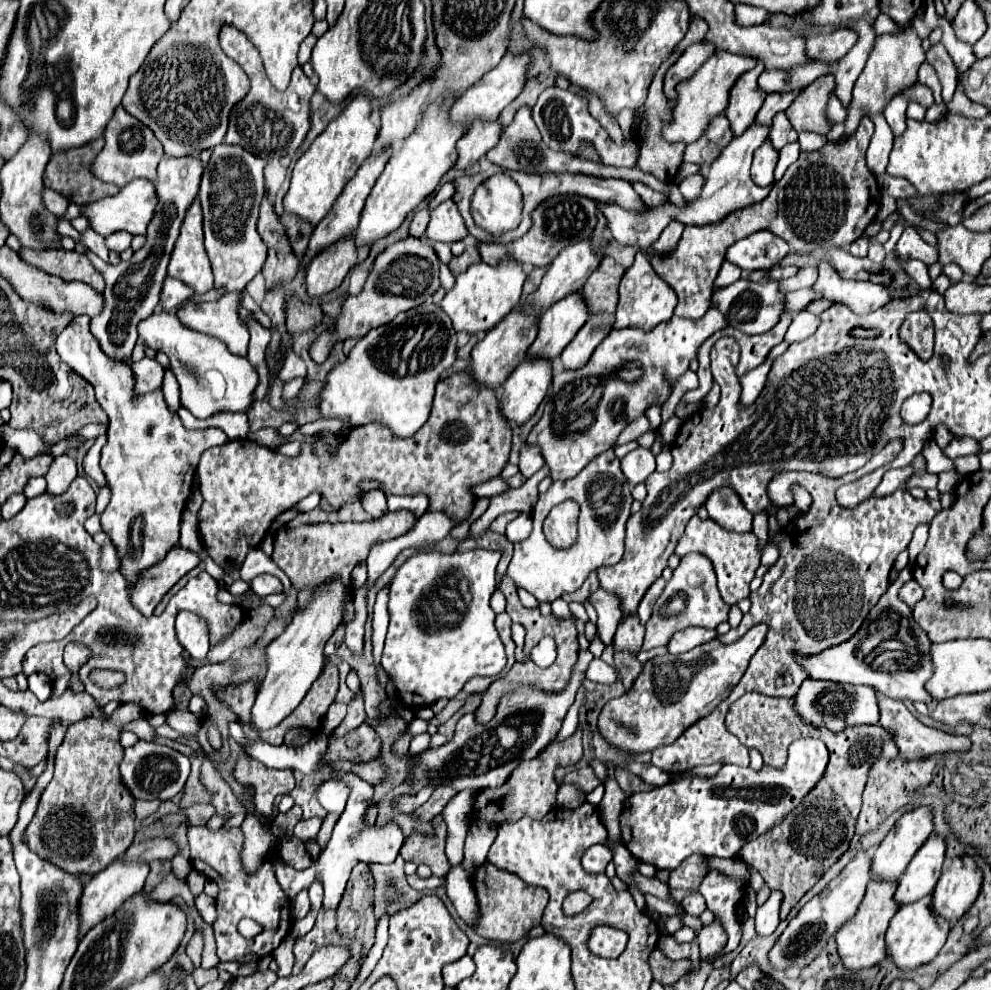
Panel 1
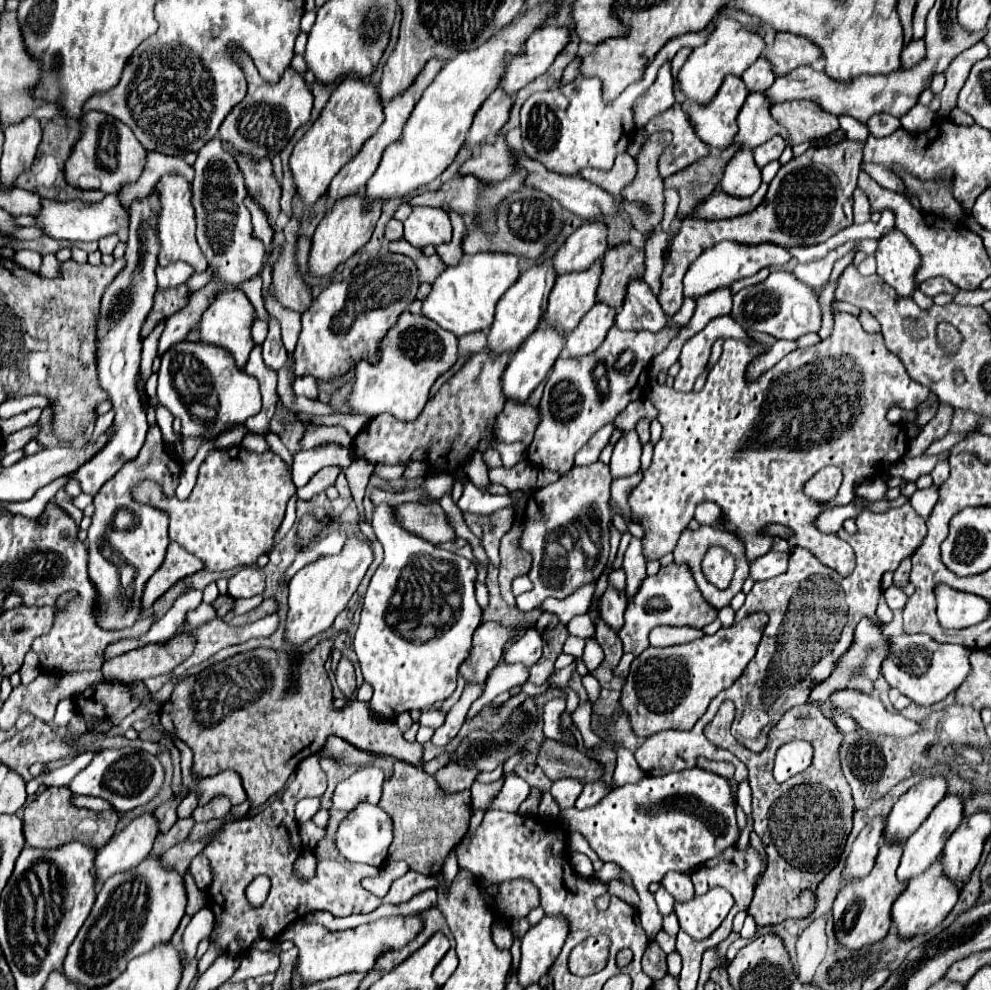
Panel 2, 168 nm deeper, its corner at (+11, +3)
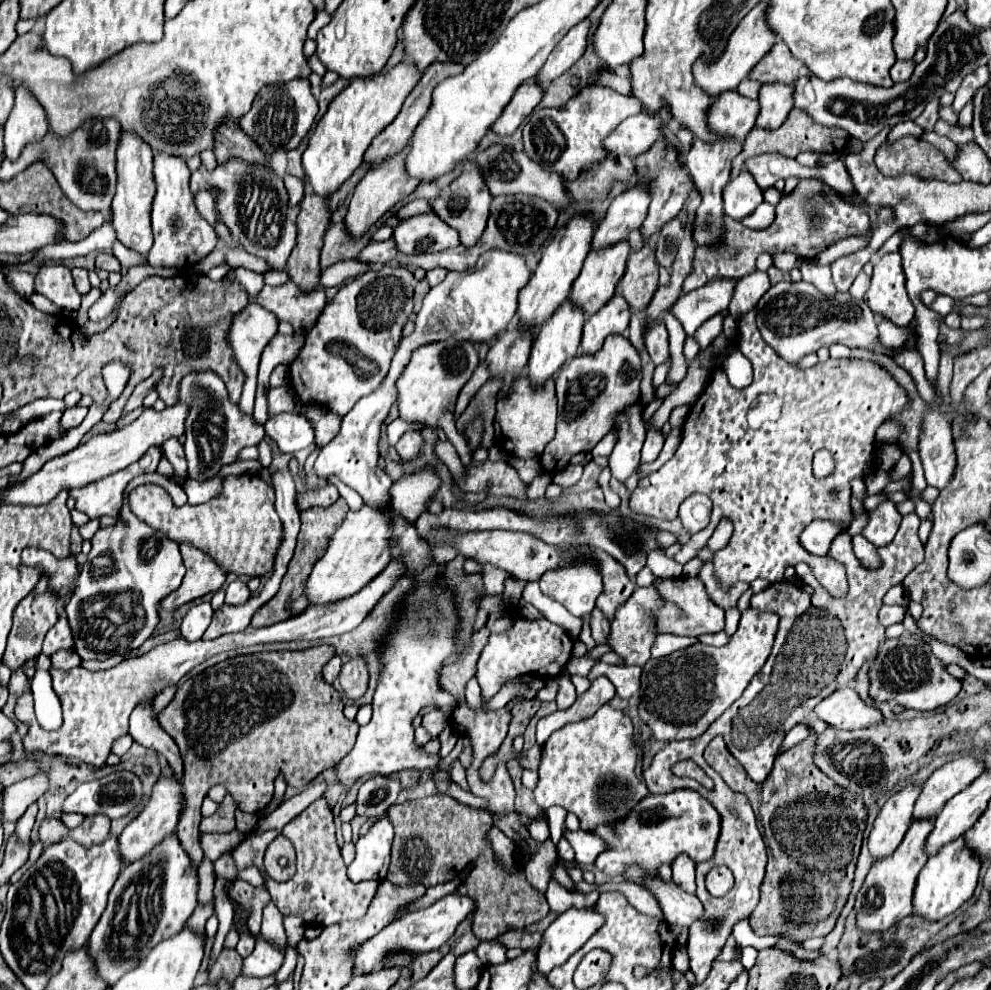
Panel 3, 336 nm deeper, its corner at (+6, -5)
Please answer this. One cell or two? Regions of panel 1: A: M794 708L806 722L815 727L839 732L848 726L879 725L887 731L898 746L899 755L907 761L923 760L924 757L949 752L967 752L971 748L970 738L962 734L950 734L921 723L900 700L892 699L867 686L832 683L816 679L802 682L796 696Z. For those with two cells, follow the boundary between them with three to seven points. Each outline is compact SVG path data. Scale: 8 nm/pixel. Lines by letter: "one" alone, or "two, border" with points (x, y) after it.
A: two, border (877, 694), (879, 709), (878, 724)

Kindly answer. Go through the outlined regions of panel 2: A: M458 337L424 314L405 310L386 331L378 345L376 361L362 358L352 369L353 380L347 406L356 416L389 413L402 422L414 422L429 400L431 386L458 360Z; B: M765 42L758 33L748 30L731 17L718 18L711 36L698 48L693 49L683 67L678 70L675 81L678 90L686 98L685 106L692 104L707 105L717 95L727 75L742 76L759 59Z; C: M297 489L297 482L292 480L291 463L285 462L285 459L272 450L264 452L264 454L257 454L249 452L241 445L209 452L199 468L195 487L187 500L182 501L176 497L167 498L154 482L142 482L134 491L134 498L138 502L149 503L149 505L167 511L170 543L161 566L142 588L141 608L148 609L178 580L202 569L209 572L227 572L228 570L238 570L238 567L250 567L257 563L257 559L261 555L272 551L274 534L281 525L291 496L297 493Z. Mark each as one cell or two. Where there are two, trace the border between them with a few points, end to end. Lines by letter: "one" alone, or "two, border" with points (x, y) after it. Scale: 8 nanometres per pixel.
A: one
B: one
C: two, border (170, 541), (176, 541), (182, 545), (201, 562), (204, 568)

